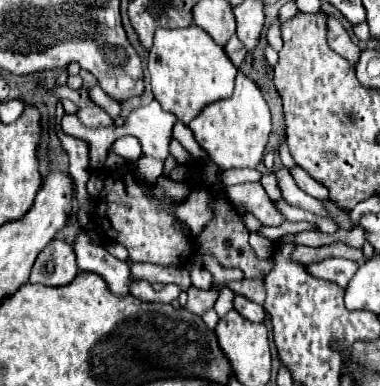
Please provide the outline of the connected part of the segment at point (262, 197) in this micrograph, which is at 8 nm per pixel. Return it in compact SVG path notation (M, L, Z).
M242 183L228 187L228 197L234 207L244 207L248 213L260 219L262 225L278 227L284 223L284 215L278 211L276 203L268 197L260 183Z

